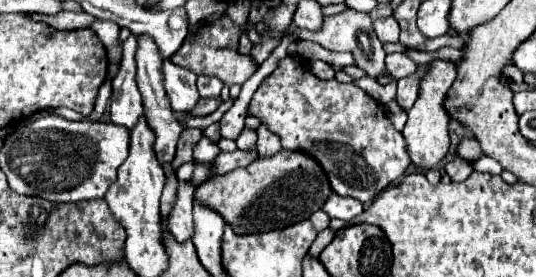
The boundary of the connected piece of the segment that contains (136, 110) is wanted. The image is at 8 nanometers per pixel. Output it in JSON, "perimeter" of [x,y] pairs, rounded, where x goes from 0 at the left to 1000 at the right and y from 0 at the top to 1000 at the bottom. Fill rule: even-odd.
{"perimeter":[[[246,123],[228,166],[231,195],[228,195],[224,260],[209,289],[205,426],[209,426],[213,448],[231,455],[239,469],[250,462],[250,448],[257,440],[257,426],[269,404],[265,347],[257,332],[257,310],[254,310],[254,224],[250,224],[254,173],[257,173],[254,123]]]}

